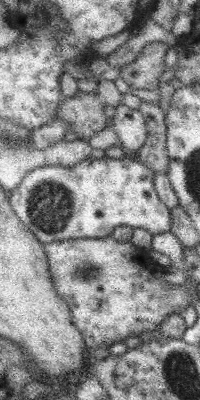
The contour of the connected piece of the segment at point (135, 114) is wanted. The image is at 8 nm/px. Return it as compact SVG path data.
M119 104L115 108L111 125L116 141L127 155L137 155L137 151L143 146L146 139L146 123L138 109Z

